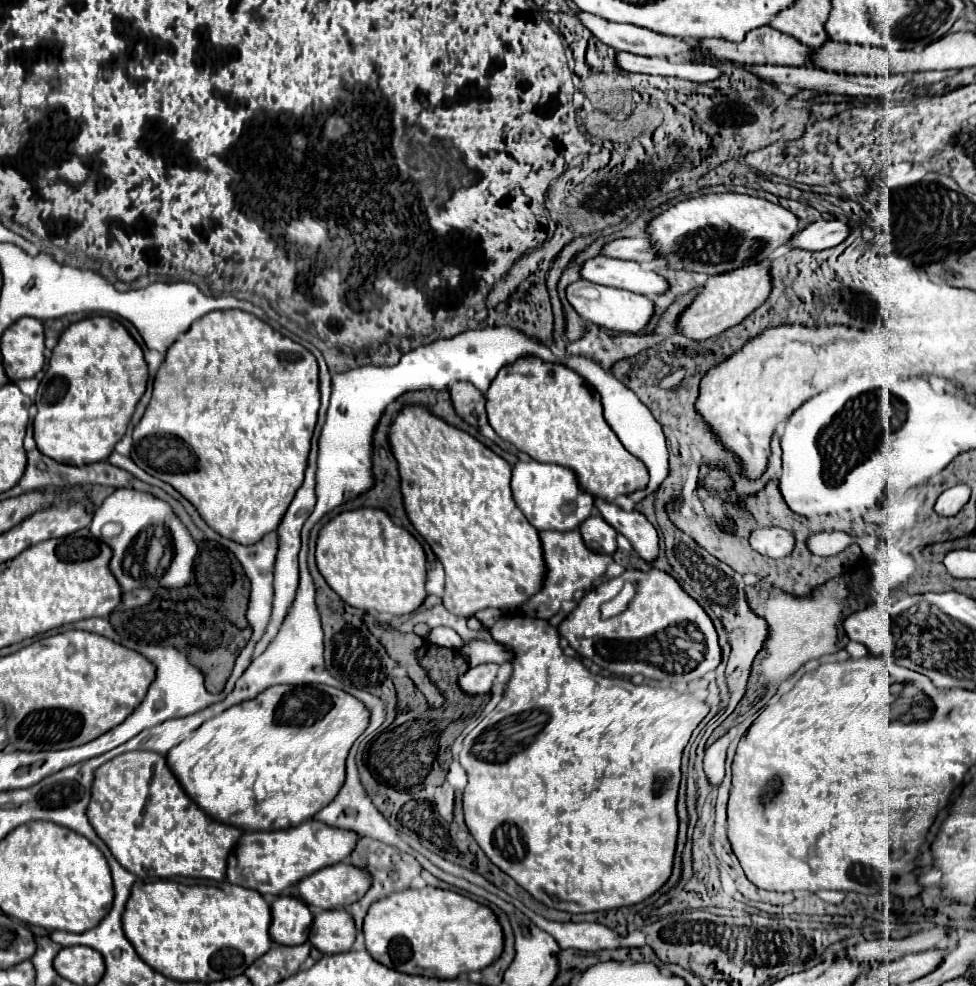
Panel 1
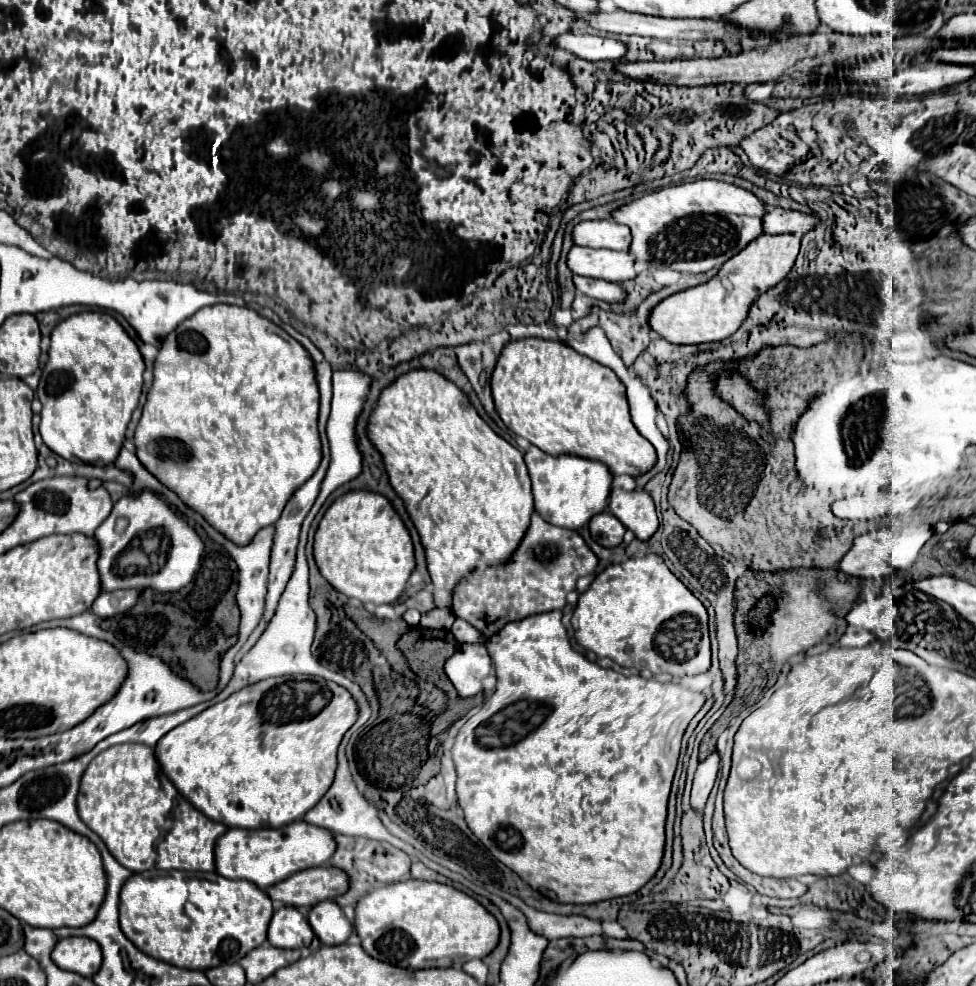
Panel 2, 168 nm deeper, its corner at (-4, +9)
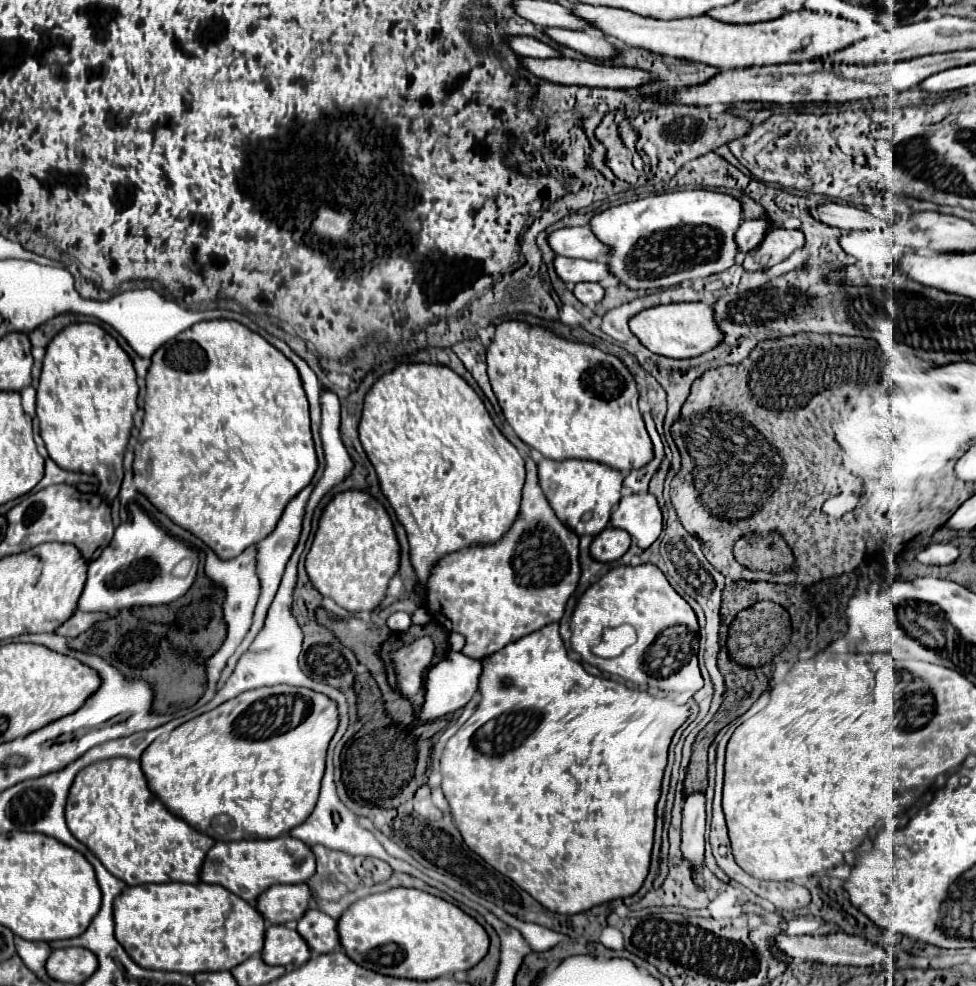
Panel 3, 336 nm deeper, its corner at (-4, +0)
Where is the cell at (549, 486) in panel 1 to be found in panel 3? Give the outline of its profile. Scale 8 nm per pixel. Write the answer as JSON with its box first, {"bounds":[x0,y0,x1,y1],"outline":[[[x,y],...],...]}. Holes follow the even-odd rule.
{"bounds":[538,459,624,535],"outline":[[[542,459],[538,463],[538,475],[548,503],[552,505],[556,517],[560,517],[560,521],[568,525],[568,529],[576,531],[578,535],[598,535],[604,527],[608,527],[612,507],[620,501],[624,479],[620,471],[596,461]]]}

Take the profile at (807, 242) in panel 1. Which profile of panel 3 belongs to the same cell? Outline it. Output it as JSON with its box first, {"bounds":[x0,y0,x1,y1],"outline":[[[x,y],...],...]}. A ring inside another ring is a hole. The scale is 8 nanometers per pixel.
{"bounds":[736,219,772,253],"outline":[[[748,219],[748,221],[744,221],[744,225],[740,225],[740,229],[736,233],[738,249],[742,253],[756,249],[756,245],[760,245],[760,241],[764,239],[764,233],[768,233],[770,227],[772,227],[772,223],[768,219]]]}

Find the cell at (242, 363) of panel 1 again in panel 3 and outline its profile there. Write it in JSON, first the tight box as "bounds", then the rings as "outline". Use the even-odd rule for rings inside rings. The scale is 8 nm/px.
{"bounds":[134,319,318,559],"outline":[[[212,319],[200,321],[164,343],[156,355],[152,357],[152,365],[146,377],[146,397],[144,397],[144,423],[140,429],[140,441],[134,447],[134,481],[140,493],[144,493],[162,513],[166,513],[176,525],[188,529],[192,535],[202,539],[220,559],[238,557],[248,545],[256,545],[264,537],[272,533],[276,527],[284,507],[290,499],[294,499],[314,477],[318,469],[314,441],[310,433],[310,415],[308,415],[308,399],[302,387],[300,373],[296,365],[274,345],[270,345],[264,337],[250,331],[246,325],[232,319]]]}

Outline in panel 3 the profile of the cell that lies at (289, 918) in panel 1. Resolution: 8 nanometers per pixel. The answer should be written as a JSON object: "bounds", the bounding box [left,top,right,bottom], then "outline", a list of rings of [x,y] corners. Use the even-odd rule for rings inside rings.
{"bounds":[262,925,310,965],"outline":[[[270,925],[266,929],[262,959],[268,965],[304,965],[310,959],[310,947],[302,941],[298,931],[286,925]]]}

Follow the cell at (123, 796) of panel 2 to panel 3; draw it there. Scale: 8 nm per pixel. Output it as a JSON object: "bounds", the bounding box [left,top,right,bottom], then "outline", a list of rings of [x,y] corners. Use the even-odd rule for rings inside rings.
{"bounds":[66,757,216,885],"outline":[[[126,757],[96,761],[76,775],[66,805],[66,823],[72,835],[82,841],[102,861],[102,865],[126,885],[170,881],[198,883],[204,857],[216,843],[212,837],[196,831],[194,827],[184,823],[184,819],[170,813],[168,807],[164,807],[164,803],[150,791],[140,761]]]}

